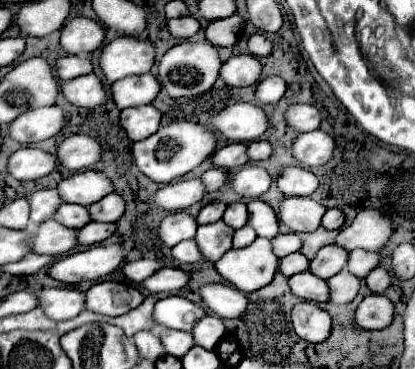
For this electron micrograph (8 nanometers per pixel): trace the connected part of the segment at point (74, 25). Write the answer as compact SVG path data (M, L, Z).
M73 18L67 20L61 28L61 48L67 54L95 52L103 46L105 30L99 22L91 18Z

